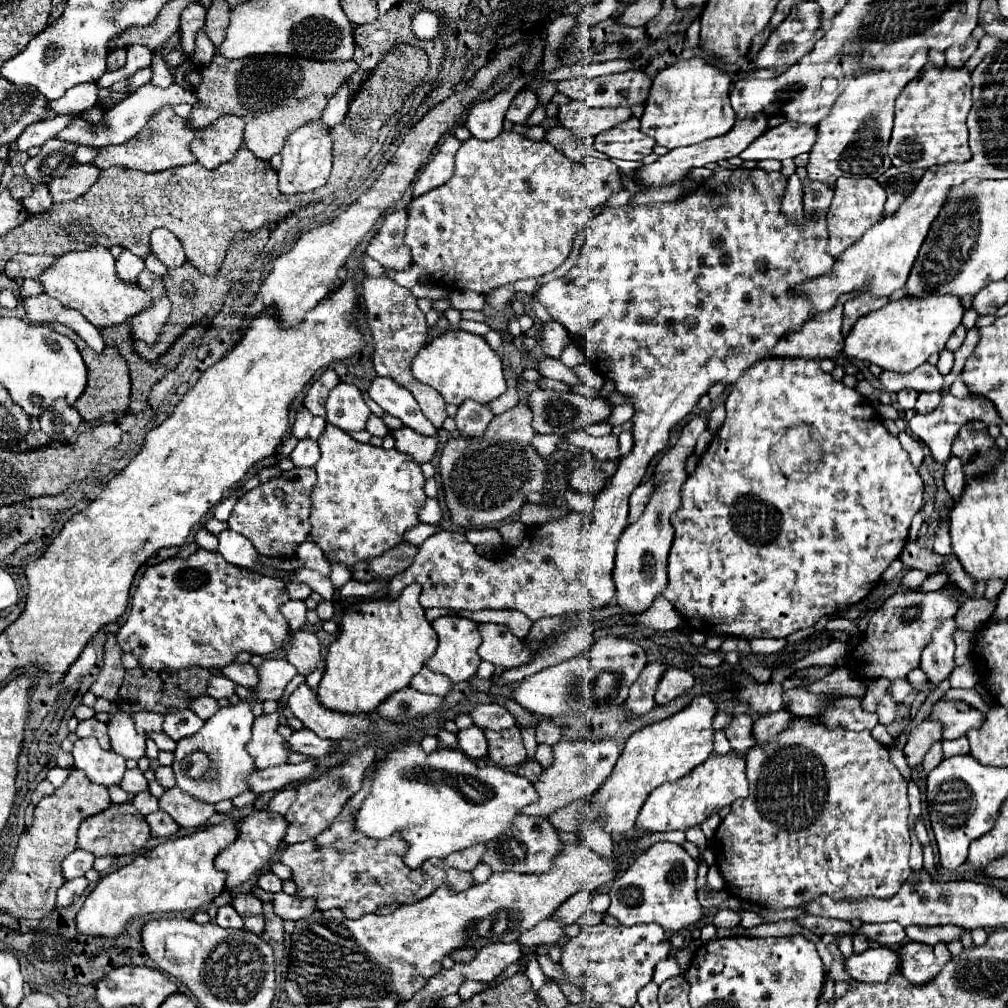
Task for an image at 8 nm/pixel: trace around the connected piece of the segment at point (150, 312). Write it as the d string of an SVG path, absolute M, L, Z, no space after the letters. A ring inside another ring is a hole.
M166 297L154 301L150 309L146 309L140 315L130 319L134 337L146 341L148 345L154 345L156 339L158 339L160 327L166 323L168 315L170 315L170 301Z

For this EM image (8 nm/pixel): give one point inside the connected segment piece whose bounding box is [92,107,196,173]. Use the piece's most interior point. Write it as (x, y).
(163, 143)

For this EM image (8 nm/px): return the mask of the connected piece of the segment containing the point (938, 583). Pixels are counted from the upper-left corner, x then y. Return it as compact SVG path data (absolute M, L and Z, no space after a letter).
M946 571L942 573L936 573L936 575L932 575L924 585L919 586L916 590L930 592L930 591L938 591L938 589L942 589L944 585L946 585L946 581L948 581L948 575L946 575Z

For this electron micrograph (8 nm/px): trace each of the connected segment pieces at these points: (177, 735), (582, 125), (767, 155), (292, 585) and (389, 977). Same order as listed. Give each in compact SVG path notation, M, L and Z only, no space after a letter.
M184 709L184 711L174 711L174 713L168 713L164 717L164 733L168 733L174 741L180 741L182 737L190 737L194 733L198 733L202 729L204 721L192 713L190 709Z
M570 101L566 105L560 105L558 111L560 125L582 139L596 137L600 131L612 129L614 125L620 125L630 117L632 117L630 109L624 107L594 109L594 107L586 107L586 103L582 101Z
M786 121L774 129L768 129L758 141L754 141L748 149L740 153L744 161L762 161L762 159L778 159L784 161L788 157L796 157L800 153L808 153L816 143L818 129L814 125L798 125Z
M286 581L286 593L290 599L306 599L310 597L312 589L306 583L296 583L296 581Z
M580 837L578 843L564 843L562 851L554 857L554 867L548 871L548 873L534 873L534 875L514 875L514 873L492 873L492 877L486 881L486 883L480 883L480 885L474 885L466 891L460 891L460 893L450 893L446 887L440 887L436 889L430 897L418 901L418 903L412 903L412 905L400 905L394 913L390 915L364 915L360 919L344 919L342 917L342 911L338 909L328 909L328 911L314 911L310 917L306 919L300 919L292 931L292 947L290 947L290 967L288 967L288 979L286 979L286 993L288 993L288 999L294 1003L294 1005L312 1005L312 1003L332 1003L332 1005L338 1005L338 1001L342 997L350 997L350 995L384 995L384 993L396 993L398 999L406 1001L410 999L418 989L422 989L422 985L432 977L436 975L440 969L442 969L442 957L446 957L450 951L454 949L460 949L460 947L474 947L474 949L480 949L484 947L486 943L510 943L510 941L516 941L520 937L520 933L532 929L536 923L540 923L542 919L550 917L568 897L572 897L574 893L580 893L580 891L596 891L600 887L604 887L608 881L612 881L616 877L620 869L620 863L618 861L608 861L600 855L596 855L584 837Z

